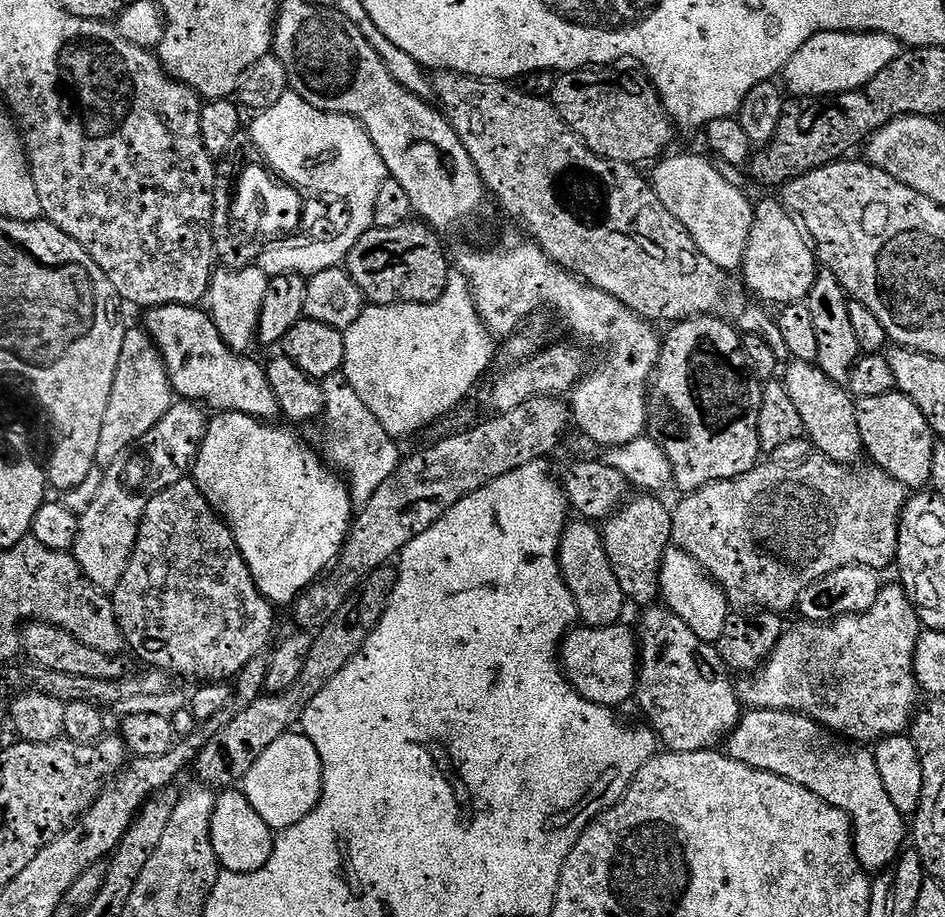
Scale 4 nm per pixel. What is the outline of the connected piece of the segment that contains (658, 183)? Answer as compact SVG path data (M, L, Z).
M671 156L661 159L650 175L656 197L683 226L701 256L706 257L721 273L732 272L735 268L737 271L743 265L746 242L750 238L753 201L748 201L726 180L719 172L721 169L711 159L708 161L700 156Z

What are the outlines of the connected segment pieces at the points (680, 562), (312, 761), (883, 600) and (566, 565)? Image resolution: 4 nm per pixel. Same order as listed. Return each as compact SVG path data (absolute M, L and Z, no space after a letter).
M670 548L664 554L663 566L660 567L660 596L667 611L685 622L702 644L711 646L723 639L725 624L730 615L730 605L724 591L717 588L680 549Z
M289 734L274 742L274 746L258 758L258 766L274 766L274 772L268 772L270 780L262 780L264 786L258 786L258 790L254 788L254 792L262 790L264 798L260 800L260 796L254 794L247 802L258 804L258 810L252 810L252 813L269 830L283 830L302 822L320 802L320 760L305 744L303 735Z
M893 582L889 588L888 585L881 587L880 592L876 595L874 606L870 606L870 610L866 610L860 616L847 616L823 626L817 626L811 622L805 623L803 626L805 628L790 629L789 632L777 642L776 649L772 652L772 657L765 662L764 669L757 674L756 681L754 681L753 684L748 680L744 680L741 684L738 684L738 696L740 700L752 710L771 710L773 712L793 712L799 714L816 721L817 724L827 729L829 733L841 732L842 735L849 736L852 740L872 740L871 742L879 742L885 738L899 737L901 733L903 733L900 731L902 731L903 728L905 731L905 729L909 727L910 721L917 711L916 696L918 697L918 686L912 674L912 658L922 631L919 615L912 601L905 596L903 587L896 582Z
M573 519L565 527L560 539L558 561L560 577L572 596L579 623L585 628L617 627L621 623L620 615L624 612L626 601L614 578L614 570L606 558L601 529L595 523Z

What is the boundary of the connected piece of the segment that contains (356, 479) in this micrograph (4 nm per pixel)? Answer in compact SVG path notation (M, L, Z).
M343 371L328 375L319 385L323 410L320 423L324 426L320 444L322 448L322 456L320 452L321 461L330 468L332 468L332 465L336 466L337 470L335 469L335 471L343 479L346 479L349 500L355 507L361 508L374 496L374 491L378 490L378 487L382 486L382 483L390 478L400 464L402 454L398 452L398 448L395 445L397 443L385 434L380 423L370 414L361 399L354 394L354 390L349 386L348 379L345 378Z

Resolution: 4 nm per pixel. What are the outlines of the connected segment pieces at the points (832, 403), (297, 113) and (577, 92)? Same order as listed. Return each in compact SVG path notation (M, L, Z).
M815 363L790 364L788 373L782 376L782 383L794 410L798 412L798 418L802 420L811 447L815 451L817 448L826 459L833 460L836 464L854 463L859 456L862 456L860 431L856 421L857 405L850 399L847 391L839 392L836 389L839 387L829 380Z
M285 94L277 104L253 120L256 121L252 124L252 144L258 156L268 156L268 160L288 176L288 180L296 180L296 184L304 184L304 188L316 188L317 194L332 192L332 195L348 196L350 211L344 248L340 248L340 256L336 256L336 260L328 260L327 250L322 257L326 269L339 267L347 261L353 246L374 226L374 202L386 179L380 156L357 123L348 118L317 114L291 94Z
M585 70L557 79L550 100L564 125L595 156L613 165L641 166L647 160L659 161L669 151L674 125L655 88L643 79L616 81L592 74Z

